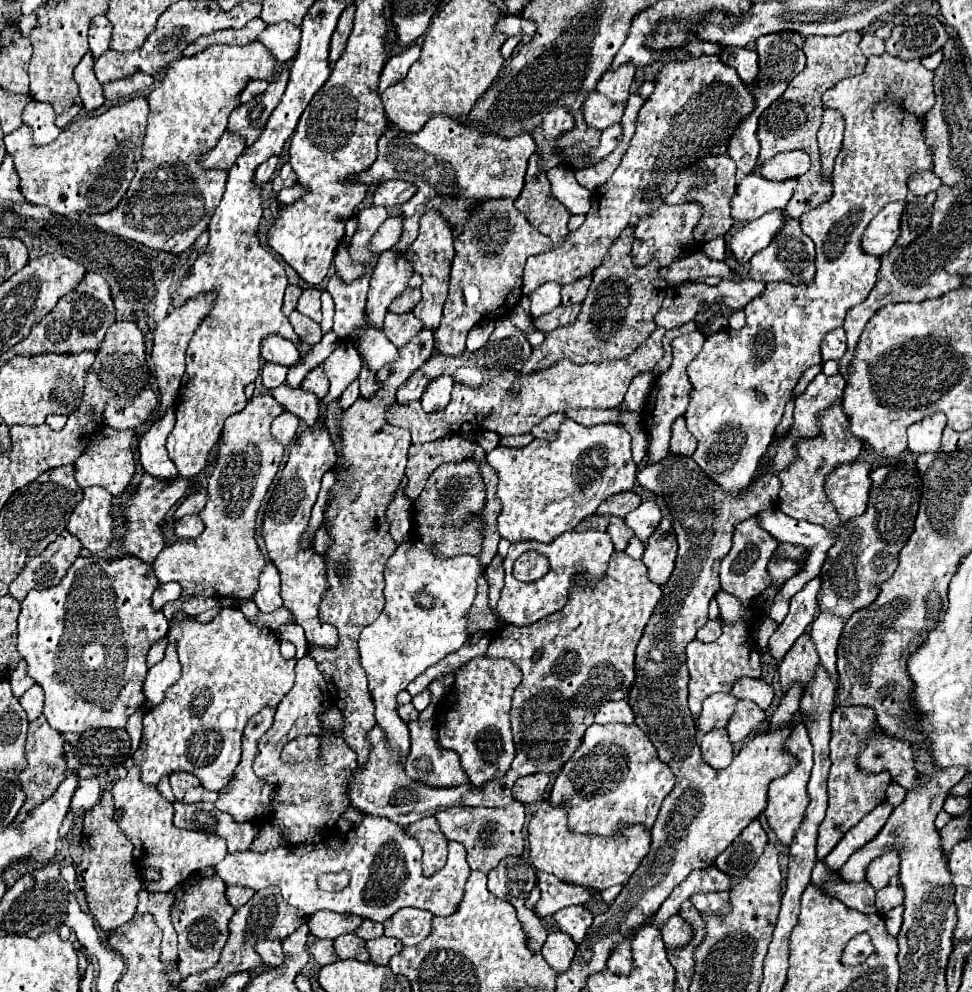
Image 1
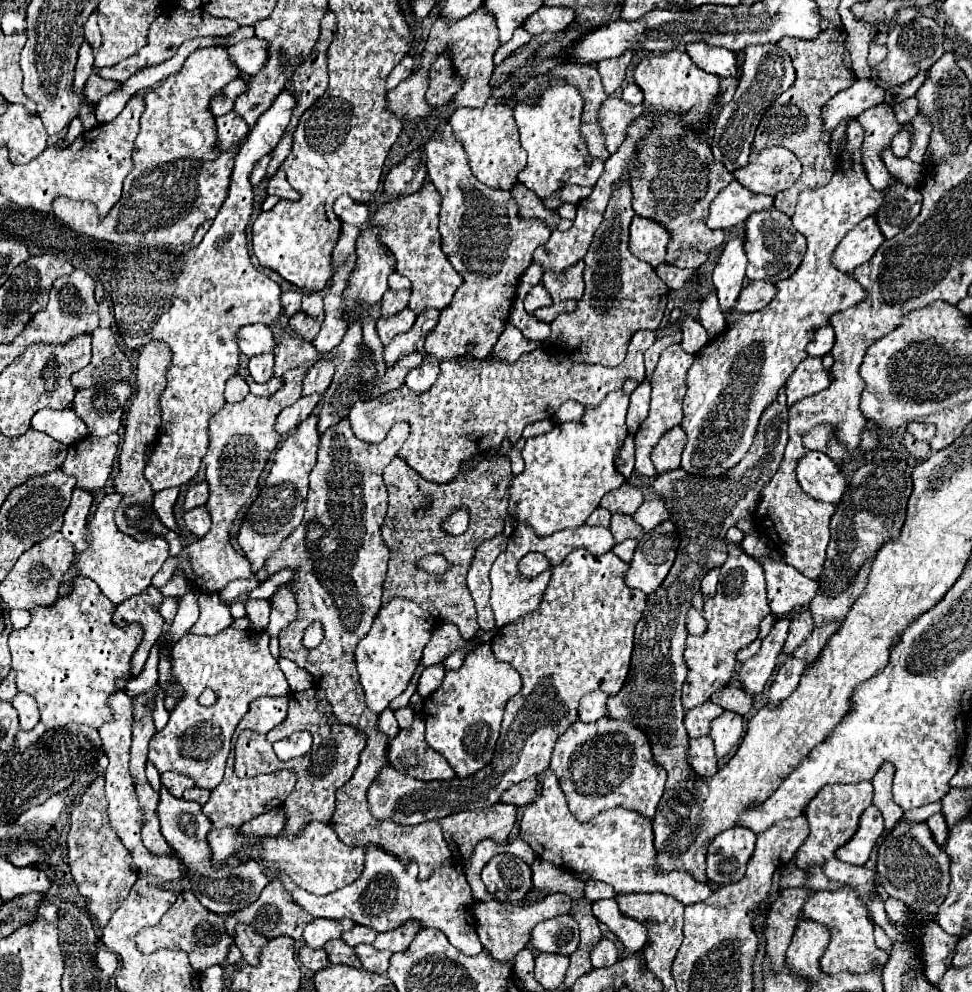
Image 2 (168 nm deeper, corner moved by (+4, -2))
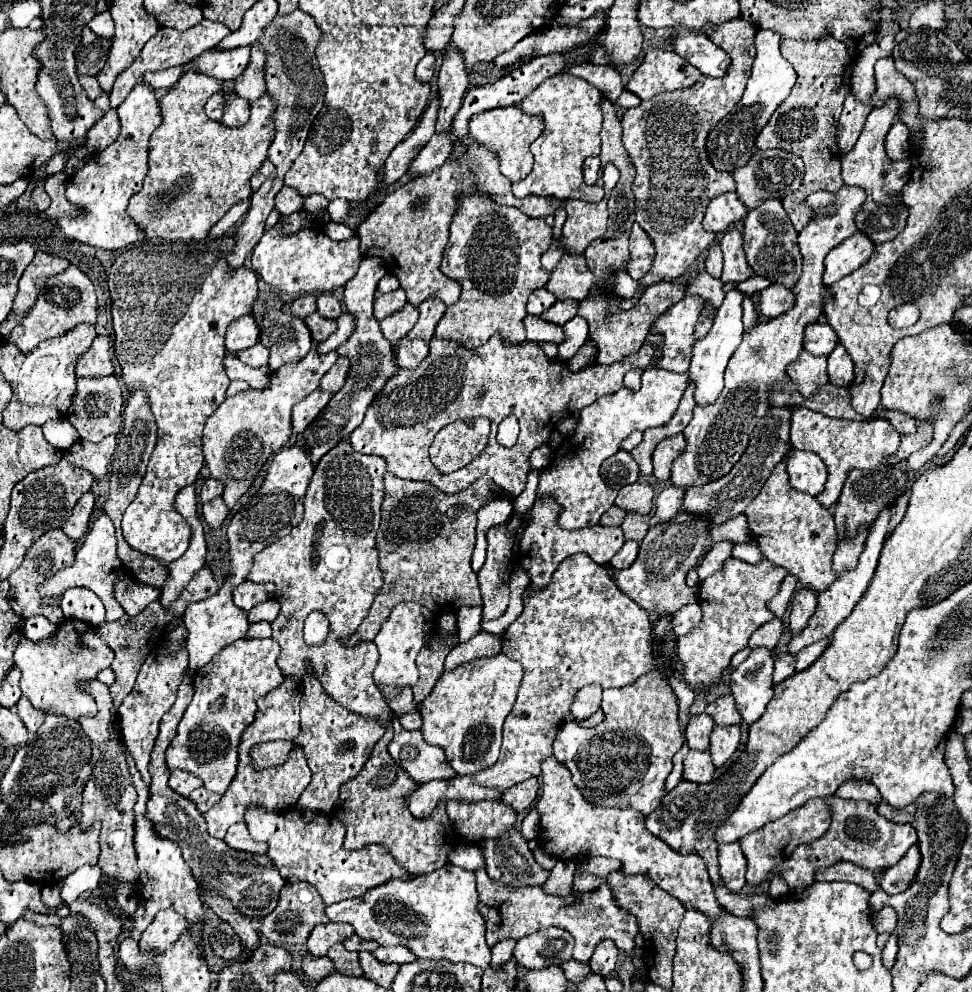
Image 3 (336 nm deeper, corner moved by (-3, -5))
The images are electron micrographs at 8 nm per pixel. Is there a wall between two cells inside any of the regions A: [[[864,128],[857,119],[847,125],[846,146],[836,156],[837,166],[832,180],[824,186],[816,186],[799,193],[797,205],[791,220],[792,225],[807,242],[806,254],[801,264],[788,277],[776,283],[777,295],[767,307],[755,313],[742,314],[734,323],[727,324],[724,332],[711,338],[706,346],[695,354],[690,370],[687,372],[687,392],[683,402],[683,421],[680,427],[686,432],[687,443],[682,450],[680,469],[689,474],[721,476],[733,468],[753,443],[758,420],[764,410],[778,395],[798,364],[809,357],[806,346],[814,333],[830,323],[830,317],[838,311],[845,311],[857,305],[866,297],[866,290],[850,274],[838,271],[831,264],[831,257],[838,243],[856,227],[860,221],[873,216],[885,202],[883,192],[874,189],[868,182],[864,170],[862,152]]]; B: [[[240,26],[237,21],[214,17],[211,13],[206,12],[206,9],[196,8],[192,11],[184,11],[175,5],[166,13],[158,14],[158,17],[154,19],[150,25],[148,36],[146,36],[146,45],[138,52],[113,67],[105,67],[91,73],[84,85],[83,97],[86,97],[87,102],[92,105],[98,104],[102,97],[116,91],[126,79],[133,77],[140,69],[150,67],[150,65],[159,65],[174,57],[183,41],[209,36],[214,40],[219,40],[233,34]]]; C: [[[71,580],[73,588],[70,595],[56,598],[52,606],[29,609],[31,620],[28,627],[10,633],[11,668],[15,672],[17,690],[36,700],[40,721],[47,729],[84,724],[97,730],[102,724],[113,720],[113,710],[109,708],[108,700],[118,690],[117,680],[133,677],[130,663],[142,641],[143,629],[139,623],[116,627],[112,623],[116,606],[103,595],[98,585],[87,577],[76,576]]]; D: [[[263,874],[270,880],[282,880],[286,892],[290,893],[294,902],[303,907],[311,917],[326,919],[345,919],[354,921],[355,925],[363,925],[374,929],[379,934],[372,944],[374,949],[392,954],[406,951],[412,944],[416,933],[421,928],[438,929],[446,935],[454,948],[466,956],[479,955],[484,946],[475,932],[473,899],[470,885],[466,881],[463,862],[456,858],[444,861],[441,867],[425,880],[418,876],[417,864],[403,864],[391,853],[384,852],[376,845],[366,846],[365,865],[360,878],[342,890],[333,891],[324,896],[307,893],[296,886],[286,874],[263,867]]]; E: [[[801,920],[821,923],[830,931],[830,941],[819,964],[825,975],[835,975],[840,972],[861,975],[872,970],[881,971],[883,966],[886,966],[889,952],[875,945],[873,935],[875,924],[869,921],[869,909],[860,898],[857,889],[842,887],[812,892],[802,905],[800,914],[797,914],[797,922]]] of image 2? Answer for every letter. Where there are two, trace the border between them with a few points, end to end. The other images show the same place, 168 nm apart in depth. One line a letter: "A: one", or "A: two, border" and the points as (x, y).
A: one
B: two, border (96, 71), (100, 76), (116, 80), (120, 84)
C: one
D: two, border (420, 928), (418, 923), (411, 919), (403, 925), (398, 925), (393, 929), (379, 933)
E: one

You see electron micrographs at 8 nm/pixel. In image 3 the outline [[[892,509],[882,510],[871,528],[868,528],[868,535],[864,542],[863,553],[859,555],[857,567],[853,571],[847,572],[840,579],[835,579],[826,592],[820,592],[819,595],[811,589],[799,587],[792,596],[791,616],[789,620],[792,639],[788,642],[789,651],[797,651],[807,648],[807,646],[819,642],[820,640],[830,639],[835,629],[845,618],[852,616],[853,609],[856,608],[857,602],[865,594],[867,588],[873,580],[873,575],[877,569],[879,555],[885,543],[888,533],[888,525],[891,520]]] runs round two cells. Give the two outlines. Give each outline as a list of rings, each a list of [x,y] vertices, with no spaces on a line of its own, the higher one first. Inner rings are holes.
[[[892,509],[882,510],[876,520],[874,520],[871,528],[868,528],[868,535],[864,542],[863,553],[859,555],[857,567],[853,571],[847,572],[846,575],[841,576],[840,579],[835,579],[830,588],[826,592],[820,592],[817,595],[817,610],[808,626],[798,636],[792,635],[792,639],[788,642],[789,651],[797,651],[807,648],[807,646],[819,642],[820,640],[830,639],[835,629],[845,618],[852,616],[853,609],[856,608],[857,602],[865,594],[867,588],[873,580],[873,575],[877,569],[879,555],[885,543],[886,535],[888,533],[888,525],[891,520]]]
[[[799,587],[792,596],[789,627],[792,635],[798,636],[808,626],[817,610],[817,595],[811,589]]]

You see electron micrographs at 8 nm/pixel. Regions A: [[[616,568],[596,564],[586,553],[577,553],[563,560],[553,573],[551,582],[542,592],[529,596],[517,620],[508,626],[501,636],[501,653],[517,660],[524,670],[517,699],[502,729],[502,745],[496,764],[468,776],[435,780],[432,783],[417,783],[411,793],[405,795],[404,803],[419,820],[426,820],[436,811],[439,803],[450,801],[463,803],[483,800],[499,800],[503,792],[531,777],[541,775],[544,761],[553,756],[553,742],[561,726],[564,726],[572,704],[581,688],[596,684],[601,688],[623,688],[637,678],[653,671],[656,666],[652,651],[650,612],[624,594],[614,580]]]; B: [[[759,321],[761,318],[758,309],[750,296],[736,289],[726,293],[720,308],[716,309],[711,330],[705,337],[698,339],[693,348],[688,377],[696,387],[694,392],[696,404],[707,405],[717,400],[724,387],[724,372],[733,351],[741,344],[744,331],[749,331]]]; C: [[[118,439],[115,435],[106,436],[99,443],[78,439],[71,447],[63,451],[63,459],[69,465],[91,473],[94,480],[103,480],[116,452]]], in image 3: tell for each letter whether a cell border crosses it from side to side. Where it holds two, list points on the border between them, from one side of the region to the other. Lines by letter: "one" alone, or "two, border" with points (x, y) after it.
A: one
B: two, border (746, 296), (742, 303), (742, 324), (744, 330)
C: one

